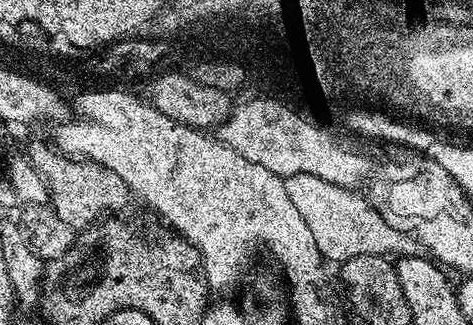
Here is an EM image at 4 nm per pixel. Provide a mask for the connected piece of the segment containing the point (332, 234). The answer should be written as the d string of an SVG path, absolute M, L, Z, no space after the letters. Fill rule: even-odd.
M304 173L286 178L285 191L289 191L293 207L297 207L309 231L313 231L319 253L328 262L342 263L362 253L411 255L416 252L415 238L389 227L362 192L343 189L340 185L317 179L317 175Z

